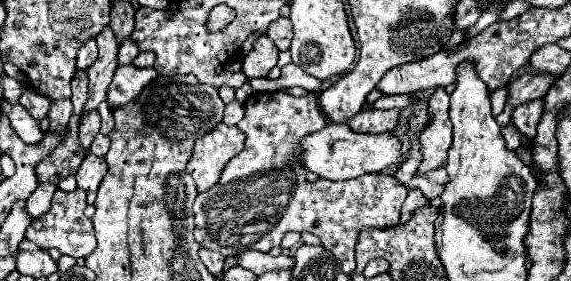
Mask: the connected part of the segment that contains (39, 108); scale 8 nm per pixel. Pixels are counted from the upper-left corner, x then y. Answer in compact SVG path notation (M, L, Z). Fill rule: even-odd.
M26 89L24 95L20 97L20 105L24 105L28 109L28 113L32 113L32 117L36 121L40 121L42 117L48 115L50 109L50 99L40 95L40 93L32 93L32 89Z

